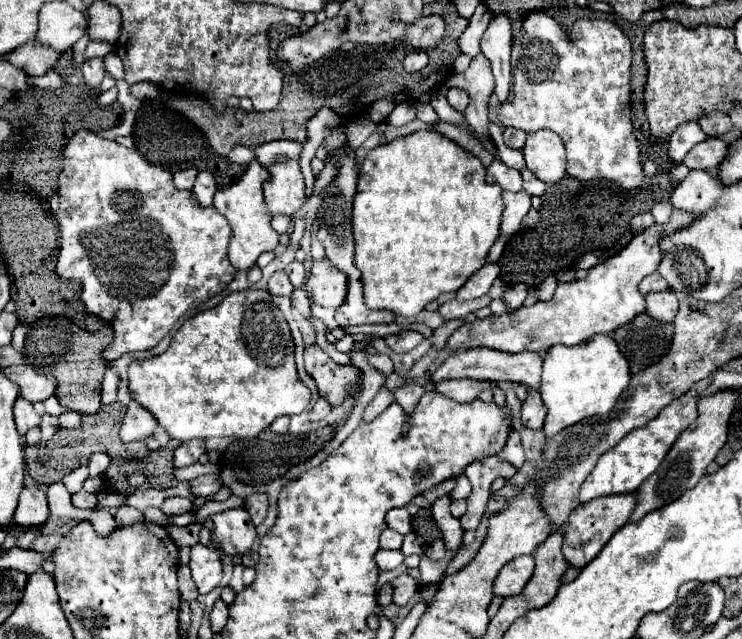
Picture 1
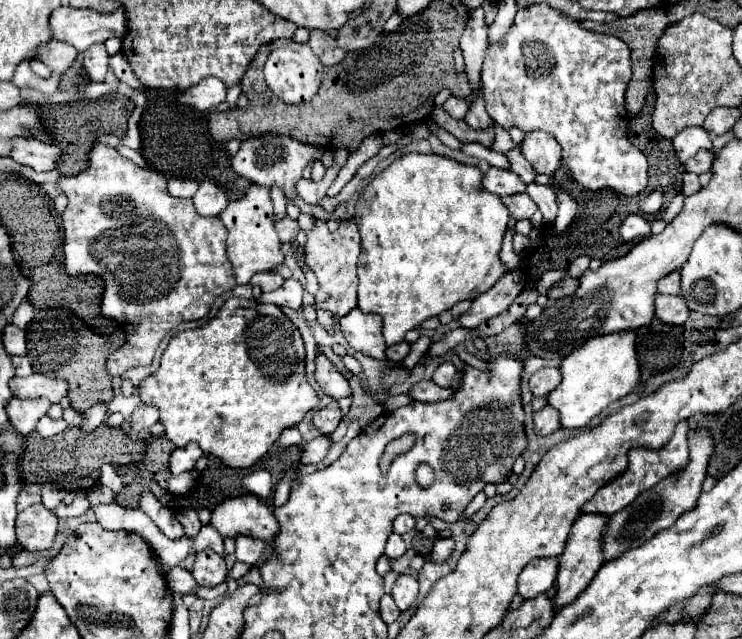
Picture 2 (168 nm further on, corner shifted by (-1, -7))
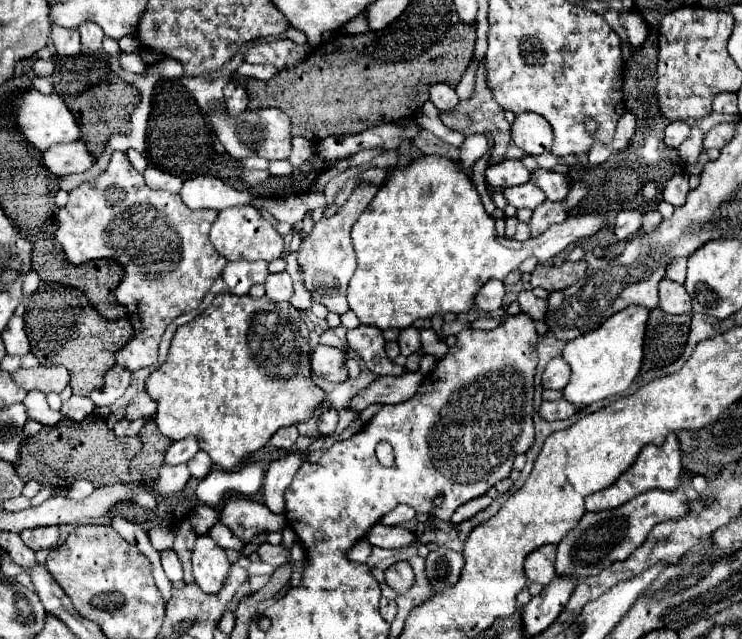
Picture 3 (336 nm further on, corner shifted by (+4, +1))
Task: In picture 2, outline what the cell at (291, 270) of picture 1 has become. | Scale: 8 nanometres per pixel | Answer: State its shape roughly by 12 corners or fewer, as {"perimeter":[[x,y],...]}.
{"perimeter":[[286,279],[272,293],[262,293],[262,303],[286,305],[302,305],[302,285]]}

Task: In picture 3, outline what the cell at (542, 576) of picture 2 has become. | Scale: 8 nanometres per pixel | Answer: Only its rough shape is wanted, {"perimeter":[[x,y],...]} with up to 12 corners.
{"perimeter":[[557,545],[539,547],[525,559],[527,579],[549,585]]}

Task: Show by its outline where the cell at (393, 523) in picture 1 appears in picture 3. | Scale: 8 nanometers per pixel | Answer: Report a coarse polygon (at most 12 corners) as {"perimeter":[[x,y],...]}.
{"perimeter":[[409,505],[381,517],[383,525],[403,525],[415,517]]}

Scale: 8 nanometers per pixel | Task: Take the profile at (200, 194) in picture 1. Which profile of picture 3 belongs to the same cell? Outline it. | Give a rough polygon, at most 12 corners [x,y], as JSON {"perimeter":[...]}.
{"perimeter":[[199,175],[181,187],[189,209],[223,211],[255,197],[217,177]]}

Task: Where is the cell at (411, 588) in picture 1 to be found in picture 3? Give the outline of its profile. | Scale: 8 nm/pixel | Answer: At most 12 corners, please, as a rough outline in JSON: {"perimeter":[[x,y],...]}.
{"perimeter":[[399,561],[385,571],[385,583],[403,595],[413,587],[413,569]]}

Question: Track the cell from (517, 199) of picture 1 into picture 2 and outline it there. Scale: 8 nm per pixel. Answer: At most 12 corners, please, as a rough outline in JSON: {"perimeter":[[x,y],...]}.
{"perimeter":[[526,193],[502,197],[516,221],[532,217],[534,201]]}

